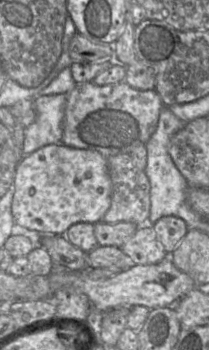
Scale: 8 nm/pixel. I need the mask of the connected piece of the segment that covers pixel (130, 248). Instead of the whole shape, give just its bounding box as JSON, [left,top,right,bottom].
[120,225,170,265]

